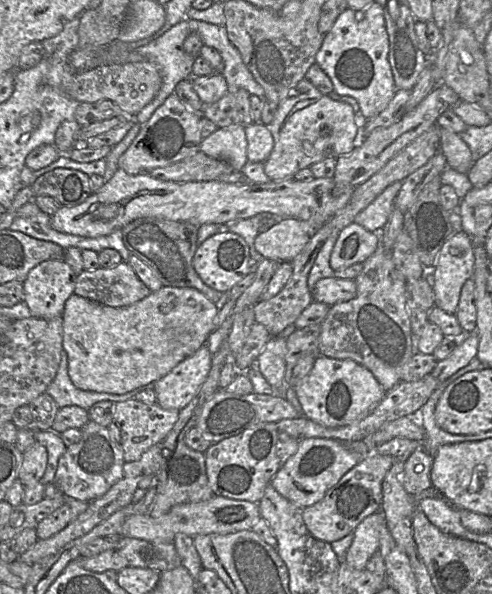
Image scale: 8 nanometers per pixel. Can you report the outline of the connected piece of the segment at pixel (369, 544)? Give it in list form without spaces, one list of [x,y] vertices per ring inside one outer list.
[[[379,510],[357,525],[352,532],[353,541],[343,559],[349,566],[365,569],[367,561],[379,550],[379,535],[385,522],[384,513]]]

